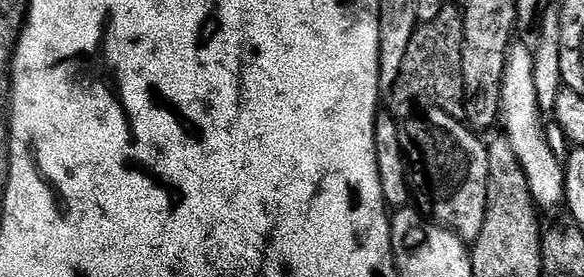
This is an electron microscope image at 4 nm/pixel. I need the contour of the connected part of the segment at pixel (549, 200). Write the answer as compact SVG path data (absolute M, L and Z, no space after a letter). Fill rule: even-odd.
M517 41L508 51L508 62L504 68L504 83L500 85L500 108L502 124L508 129L507 137L513 140L519 152L520 163L524 165L530 191L535 203L542 209L550 210L566 198L565 167L557 152L547 140L544 128L540 128L542 111L538 102L538 92L535 91L534 72L535 56L531 45Z

